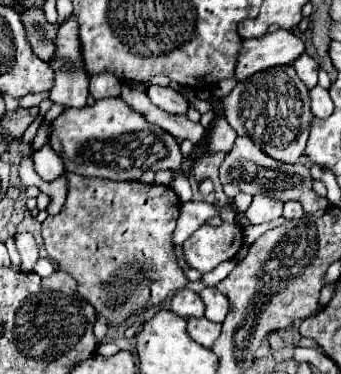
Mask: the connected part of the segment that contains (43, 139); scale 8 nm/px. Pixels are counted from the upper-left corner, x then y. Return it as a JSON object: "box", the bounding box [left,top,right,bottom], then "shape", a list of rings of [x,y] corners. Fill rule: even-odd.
{"box":[31,123,51,151],"shape":[[[51,123],[47,125],[47,127],[39,127],[39,131],[37,131],[37,137],[31,141],[31,147],[33,147],[33,151],[37,151],[37,149],[41,149],[41,145],[47,145],[49,143],[49,133],[51,133]]]}

